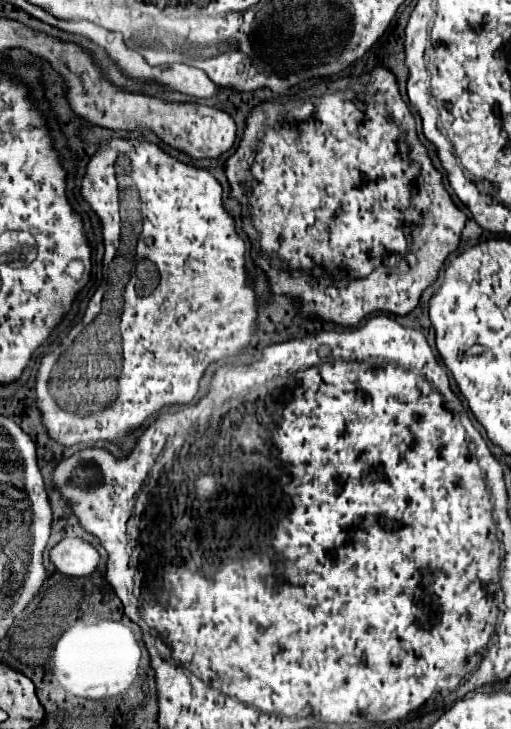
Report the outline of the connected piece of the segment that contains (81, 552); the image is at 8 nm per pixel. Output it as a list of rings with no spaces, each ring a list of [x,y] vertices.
[[[64,538],[50,550],[50,562],[64,576],[88,576],[98,566],[98,552],[80,538]]]

